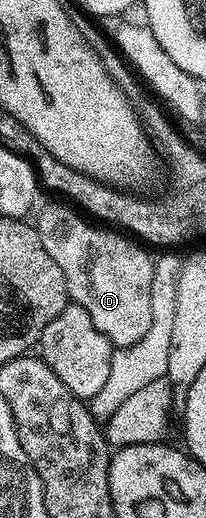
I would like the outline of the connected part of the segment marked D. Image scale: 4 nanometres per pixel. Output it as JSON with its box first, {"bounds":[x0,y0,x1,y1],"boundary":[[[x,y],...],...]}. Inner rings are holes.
{"bounds":[35,202,154,348],"boundary":[[[53,202],[57,203],[49,203],[41,212],[36,212],[35,226],[43,249],[63,269],[70,300],[87,309],[91,321],[95,321],[95,329],[114,348],[135,345],[151,329],[154,256],[149,256],[150,252],[140,242],[90,221],[64,202]]]}

